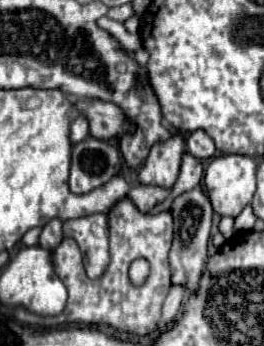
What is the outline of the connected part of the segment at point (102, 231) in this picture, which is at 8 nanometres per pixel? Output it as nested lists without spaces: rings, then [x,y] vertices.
[[[87,215],[63,223],[63,235],[73,237],[83,253],[85,271],[91,279],[105,273],[109,265],[109,227],[107,215]]]

